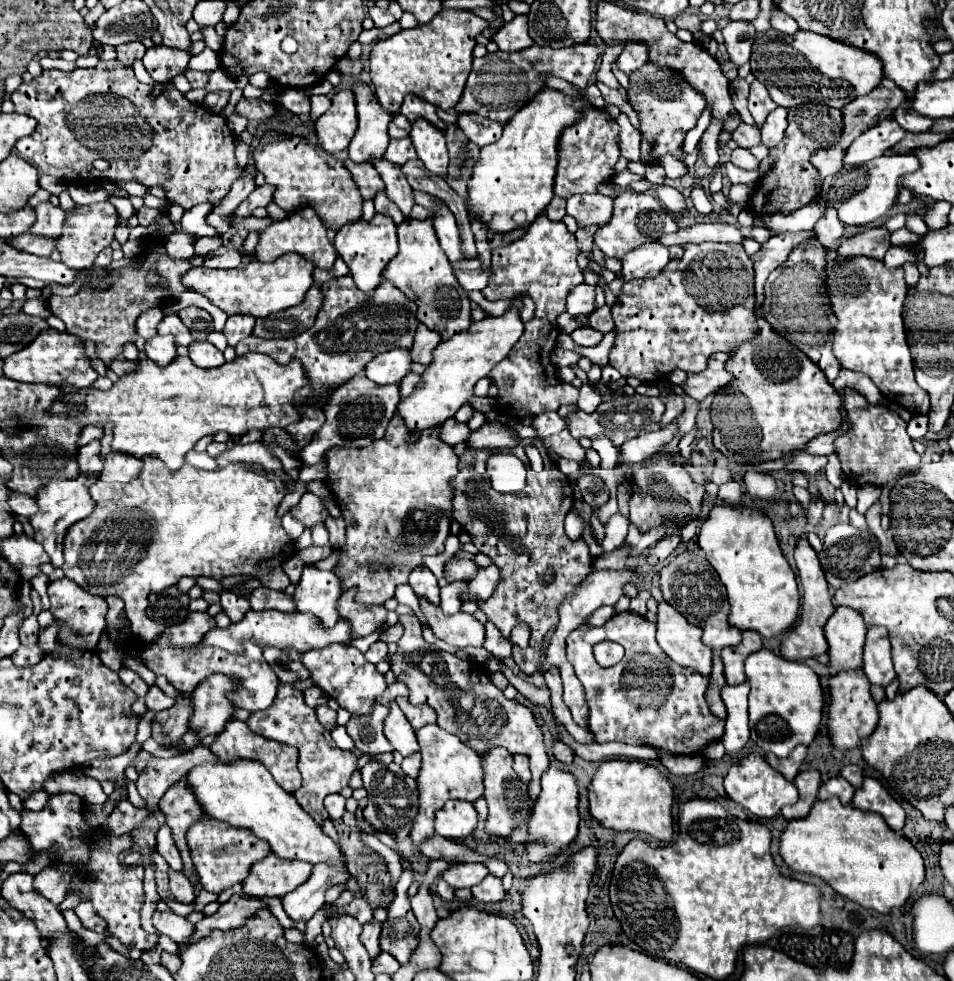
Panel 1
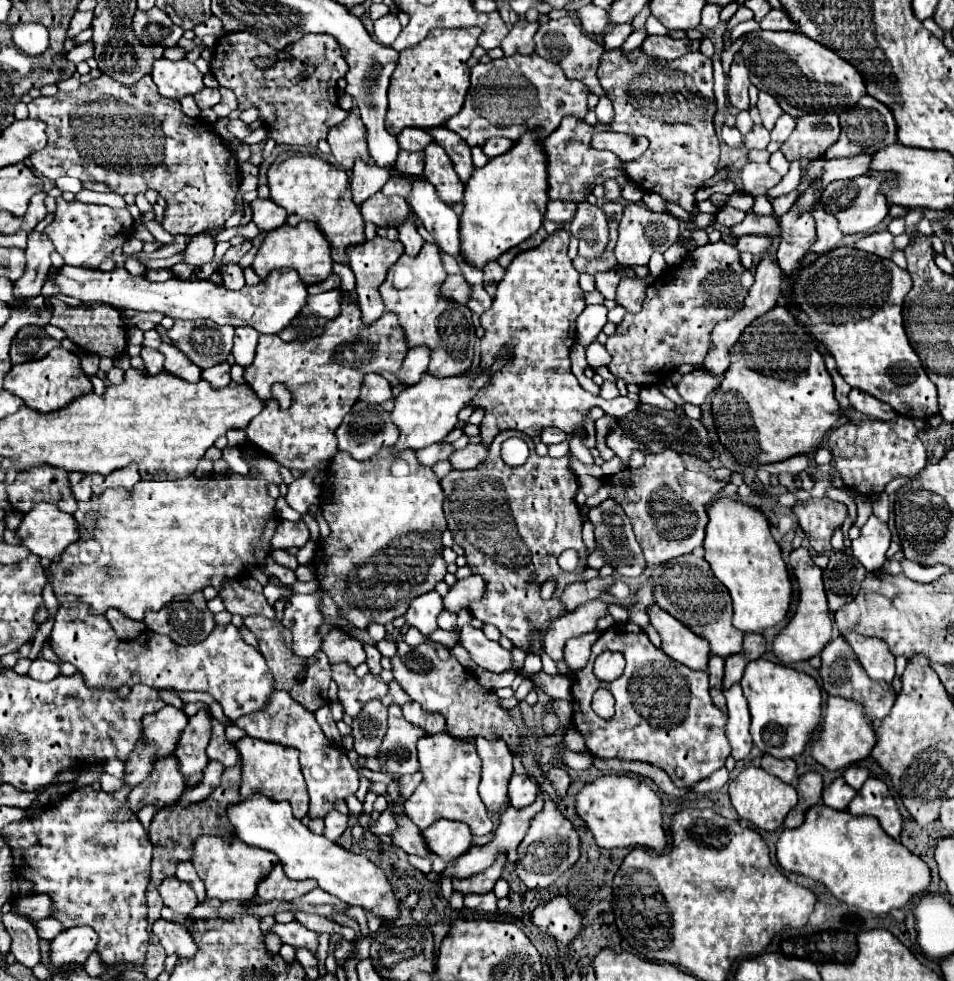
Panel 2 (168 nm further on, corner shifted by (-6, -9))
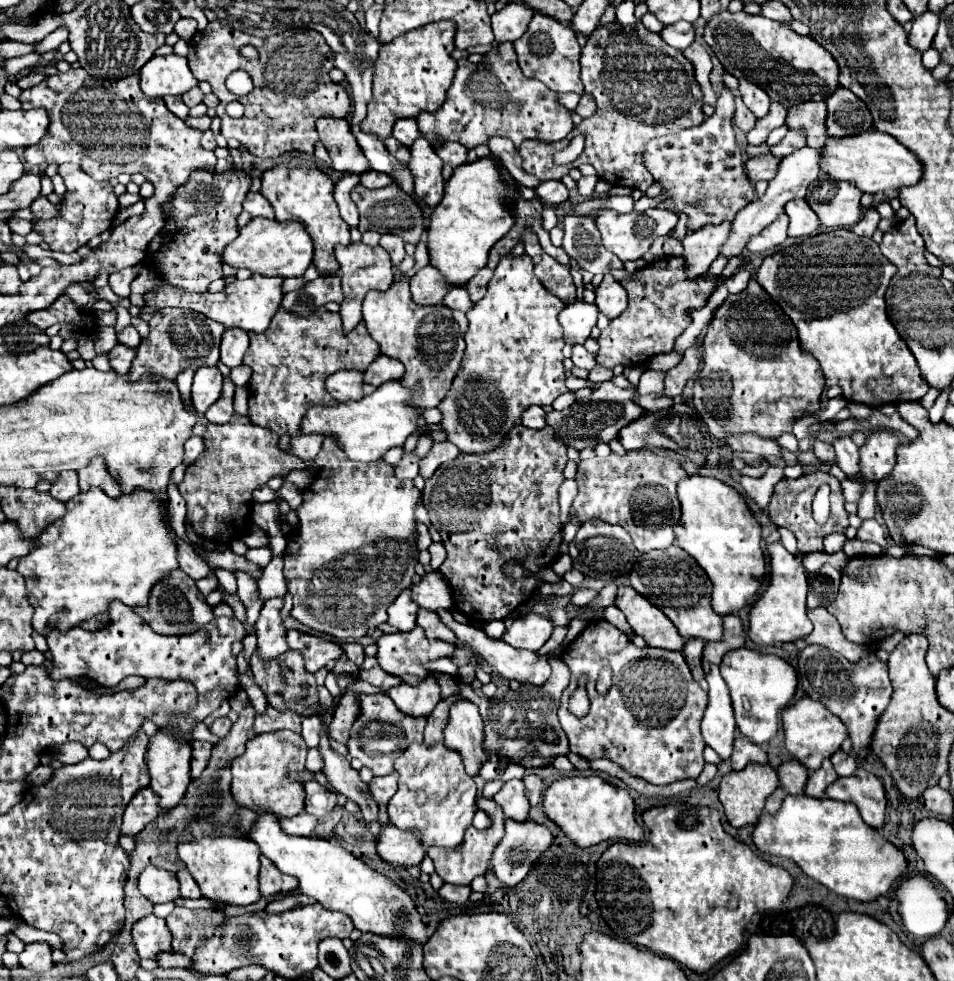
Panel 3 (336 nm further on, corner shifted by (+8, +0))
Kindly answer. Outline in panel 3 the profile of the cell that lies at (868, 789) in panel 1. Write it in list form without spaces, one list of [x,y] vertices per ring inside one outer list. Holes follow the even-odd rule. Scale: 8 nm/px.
[[[858,768],[852,776],[838,778],[836,784],[830,784],[826,788],[826,796],[832,800],[852,802],[868,826],[882,828],[886,796],[882,782],[874,774]]]

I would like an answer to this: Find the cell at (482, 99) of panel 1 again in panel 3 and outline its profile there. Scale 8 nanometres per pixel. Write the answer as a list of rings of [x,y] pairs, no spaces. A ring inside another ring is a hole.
[[[510,42],[496,46],[486,54],[484,64],[472,64],[464,58],[458,60],[458,70],[446,92],[444,104],[432,114],[422,112],[416,122],[430,146],[458,142],[468,150],[486,144],[492,136],[508,138],[516,148],[520,148],[524,140],[536,140],[540,144],[558,142],[574,128],[570,112],[556,102],[556,92],[544,88],[538,80],[528,80],[520,72]]]

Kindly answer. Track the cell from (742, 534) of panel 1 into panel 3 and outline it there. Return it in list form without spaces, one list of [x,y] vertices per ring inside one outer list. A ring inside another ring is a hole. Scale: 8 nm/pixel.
[[[690,474],[678,484],[680,522],[674,526],[676,542],[708,574],[712,582],[712,608],[720,616],[736,614],[758,592],[764,578],[764,554],[760,548],[760,524],[746,500],[716,478]]]

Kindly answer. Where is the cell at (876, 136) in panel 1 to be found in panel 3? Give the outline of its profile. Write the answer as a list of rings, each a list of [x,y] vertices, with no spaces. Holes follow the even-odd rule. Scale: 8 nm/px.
[[[800,148],[796,152],[792,152],[790,156],[782,158],[778,174],[772,178],[772,182],[768,184],[768,190],[762,198],[758,198],[756,202],[744,206],[736,218],[732,220],[732,228],[730,228],[730,236],[726,240],[726,244],[720,248],[720,256],[724,258],[734,258],[740,256],[742,250],[746,248],[746,244],[750,242],[752,236],[756,236],[758,232],[762,232],[768,224],[772,224],[772,220],[776,220],[776,216],[780,216],[780,212],[784,210],[784,204],[788,200],[794,198],[804,198],[806,196],[806,188],[810,182],[814,182],[820,176],[820,150],[818,148]]]

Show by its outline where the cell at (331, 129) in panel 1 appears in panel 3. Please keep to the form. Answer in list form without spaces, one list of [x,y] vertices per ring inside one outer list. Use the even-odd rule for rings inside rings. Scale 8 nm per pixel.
[[[320,118],[316,122],[316,130],[320,134],[320,142],[328,150],[332,158],[334,170],[342,174],[364,174],[370,170],[368,160],[362,154],[354,134],[350,132],[350,124],[344,118]]]

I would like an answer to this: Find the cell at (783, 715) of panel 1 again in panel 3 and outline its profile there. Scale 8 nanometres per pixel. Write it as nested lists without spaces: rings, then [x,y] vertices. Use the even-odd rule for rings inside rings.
[[[740,648],[740,650],[728,652],[722,658],[720,674],[730,688],[738,730],[756,744],[764,744],[772,736],[776,736],[780,712],[788,706],[798,686],[796,670],[788,662],[784,662],[780,656],[760,654],[748,648]]]

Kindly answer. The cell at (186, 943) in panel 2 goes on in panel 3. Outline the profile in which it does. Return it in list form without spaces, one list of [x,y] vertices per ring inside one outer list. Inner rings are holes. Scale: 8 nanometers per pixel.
[[[154,914],[136,922],[132,928],[132,940],[140,958],[156,958],[160,952],[172,952],[172,936],[168,932],[166,920]]]

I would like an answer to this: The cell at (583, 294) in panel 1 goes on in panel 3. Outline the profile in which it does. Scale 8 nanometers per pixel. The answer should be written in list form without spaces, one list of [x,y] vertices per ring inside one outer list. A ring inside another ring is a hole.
[[[574,302],[568,304],[560,314],[558,322],[564,328],[564,342],[570,346],[584,344],[590,338],[592,328],[596,326],[598,308],[588,302]]]

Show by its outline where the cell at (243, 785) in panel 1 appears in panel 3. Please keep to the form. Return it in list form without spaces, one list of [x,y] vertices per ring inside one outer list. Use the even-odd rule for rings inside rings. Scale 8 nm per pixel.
[[[260,814],[254,830],[250,832],[250,840],[260,846],[260,852],[270,858],[280,872],[298,878],[300,892],[312,896],[326,910],[348,914],[360,932],[406,938],[416,944],[426,944],[426,924],[412,898],[392,880],[346,852],[338,842],[328,842],[324,838],[288,836],[282,832],[272,814]]]

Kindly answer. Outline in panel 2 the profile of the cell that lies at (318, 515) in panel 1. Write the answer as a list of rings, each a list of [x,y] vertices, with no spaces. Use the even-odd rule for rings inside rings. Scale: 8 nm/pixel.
[[[280,521],[278,533],[274,535],[274,549],[290,549],[302,547],[310,541],[310,531],[304,521]]]

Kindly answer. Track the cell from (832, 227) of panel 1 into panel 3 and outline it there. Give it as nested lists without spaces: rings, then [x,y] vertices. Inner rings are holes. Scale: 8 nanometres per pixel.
[[[790,200],[786,206],[786,214],[790,216],[788,236],[814,236],[820,222],[818,216],[812,212],[806,200]]]

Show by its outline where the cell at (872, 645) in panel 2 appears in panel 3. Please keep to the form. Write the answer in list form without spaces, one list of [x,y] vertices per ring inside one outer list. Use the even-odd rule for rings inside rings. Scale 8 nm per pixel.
[[[826,608],[808,610],[808,618],[814,624],[814,630],[804,638],[806,644],[818,644],[828,650],[834,650],[850,662],[858,662],[862,654],[870,652],[866,646],[848,642],[840,630],[840,622]]]

